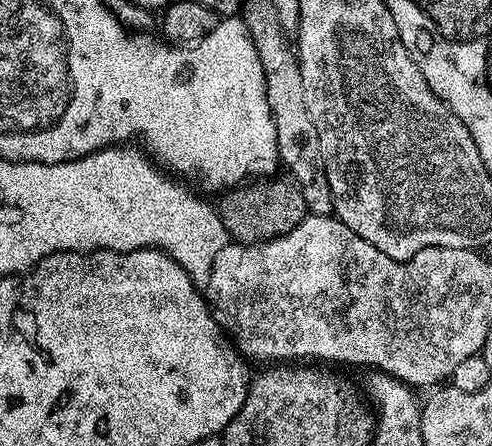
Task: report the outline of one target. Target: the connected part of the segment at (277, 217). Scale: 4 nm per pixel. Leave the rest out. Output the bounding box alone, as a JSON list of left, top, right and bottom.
[216,174,308,244]

